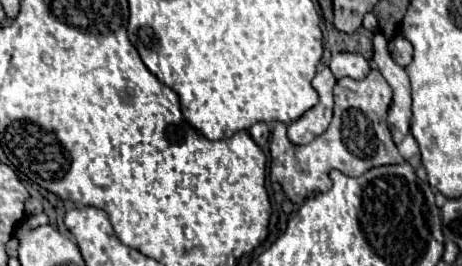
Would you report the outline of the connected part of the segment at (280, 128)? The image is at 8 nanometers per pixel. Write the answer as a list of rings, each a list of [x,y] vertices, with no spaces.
[[[373,69],[365,79],[355,81],[343,77],[335,85],[335,107],[333,121],[325,133],[315,137],[307,145],[295,145],[287,137],[287,125],[275,123],[273,139],[271,139],[271,181],[279,183],[285,195],[301,205],[313,193],[325,193],[331,189],[329,171],[339,169],[349,177],[361,177],[373,167],[403,163],[399,155],[389,127],[387,127],[387,111],[393,101],[393,89],[385,81],[385,77]]]

